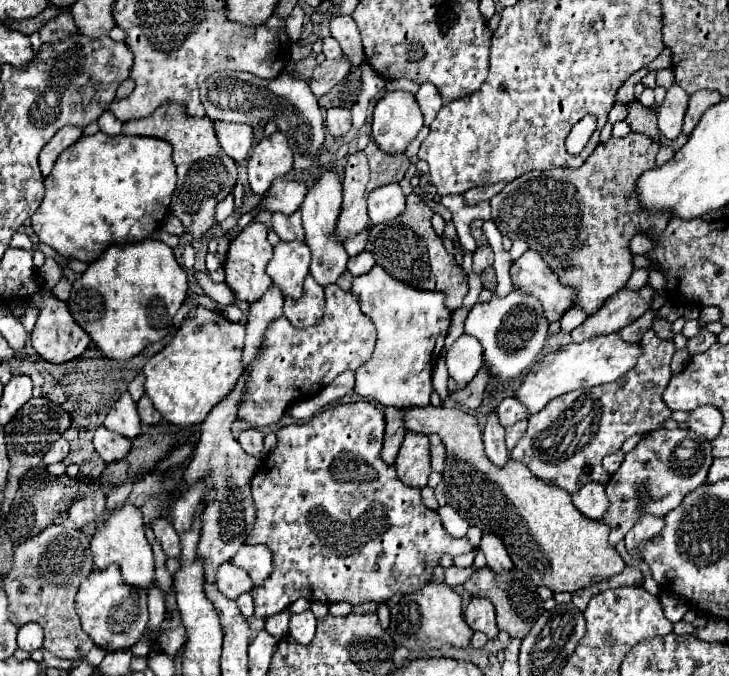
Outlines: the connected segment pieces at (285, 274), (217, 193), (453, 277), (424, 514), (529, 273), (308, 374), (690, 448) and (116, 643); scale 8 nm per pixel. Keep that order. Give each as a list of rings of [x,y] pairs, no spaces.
[[[279,242],[275,254],[267,264],[267,274],[285,298],[299,300],[303,294],[303,282],[309,274],[311,252],[305,242]]]
[[[161,104],[155,112],[151,112],[151,116],[123,122],[123,132],[163,138],[175,148],[177,188],[173,194],[171,212],[181,220],[187,232],[191,232],[195,238],[203,238],[213,224],[215,204],[231,194],[237,182],[237,164],[223,152],[223,148],[219,148],[213,124],[197,116],[187,116],[179,104]]]
[[[417,194],[407,196],[407,208],[403,216],[397,216],[393,222],[369,226],[369,238],[365,250],[375,256],[375,264],[387,270],[395,280],[417,288],[417,290],[437,290],[445,294],[445,304],[453,312],[457,310],[467,296],[467,274],[457,268],[455,260],[443,246],[443,240],[431,226],[433,210],[421,202]]]
[[[367,400],[331,406],[331,408],[323,410],[323,412],[319,412],[319,414],[315,414],[305,424],[287,424],[287,426],[283,426],[277,432],[277,446],[275,446],[275,450],[267,458],[263,458],[263,464],[259,464],[259,472],[255,472],[253,482],[251,482],[251,496],[253,496],[253,502],[255,502],[257,518],[255,518],[251,534],[247,536],[247,544],[265,544],[273,552],[273,572],[271,572],[269,580],[263,586],[251,590],[253,598],[255,598],[255,616],[257,618],[273,616],[275,612],[285,610],[297,598],[305,598],[309,602],[323,602],[323,604],[333,604],[333,602],[349,602],[349,604],[377,602],[377,604],[383,604],[397,592],[399,594],[409,594],[409,592],[417,592],[419,588],[423,588],[431,580],[433,568],[439,564],[439,558],[443,554],[457,556],[457,554],[465,554],[465,552],[473,550],[473,546],[469,544],[467,536],[465,538],[449,536],[447,530],[443,528],[437,512],[429,510],[423,504],[419,488],[405,486],[403,482],[399,482],[395,470],[381,460],[383,436],[385,436],[383,410],[377,408],[375,404],[367,402]]]
[[[527,250],[519,260],[511,264],[511,280],[517,288],[539,298],[549,322],[561,318],[567,308],[573,306],[573,292],[559,284],[547,262],[533,250]]]
[[[329,284],[325,288],[327,308],[319,324],[297,330],[291,328],[285,316],[279,316],[265,332],[263,352],[251,364],[249,384],[245,400],[239,408],[239,418],[253,426],[267,426],[283,416],[289,404],[315,396],[321,388],[331,384],[339,374],[361,368],[375,348],[375,326],[359,310],[351,292],[343,292],[339,286]]]
[[[659,428],[651,434],[645,434],[641,442],[625,454],[621,468],[605,484],[609,508],[603,514],[601,522],[611,528],[609,542],[617,546],[617,542],[621,542],[625,534],[633,528],[633,524],[645,514],[665,518],[669,510],[677,508],[677,504],[689,492],[697,490],[705,482],[711,462],[711,444],[703,440],[703,436],[691,432],[691,428]]]
[[[109,566],[103,572],[93,570],[83,580],[75,596],[75,602],[77,602],[77,614],[81,618],[83,630],[103,650],[127,650],[145,634],[147,620],[149,620],[147,592],[125,584],[117,566]]]

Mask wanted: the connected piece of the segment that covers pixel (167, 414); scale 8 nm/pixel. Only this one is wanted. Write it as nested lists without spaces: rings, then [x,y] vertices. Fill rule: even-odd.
[[[197,306],[195,316],[187,318],[177,330],[171,342],[151,356],[143,368],[145,374],[145,396],[155,404],[155,408],[161,412],[161,416],[181,428],[189,428],[193,424],[199,424],[207,418],[211,408],[233,390],[237,378],[243,372],[241,364],[241,350],[243,350],[243,338],[245,338],[245,326],[239,322],[229,322],[219,312],[211,312],[209,308]]]

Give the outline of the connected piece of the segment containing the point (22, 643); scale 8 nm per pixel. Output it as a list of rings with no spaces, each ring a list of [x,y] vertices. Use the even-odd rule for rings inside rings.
[[[29,622],[29,624],[25,624],[25,626],[19,628],[17,644],[19,644],[21,650],[27,650],[27,652],[39,650],[41,648],[41,642],[43,642],[43,630],[39,628],[39,624]]]

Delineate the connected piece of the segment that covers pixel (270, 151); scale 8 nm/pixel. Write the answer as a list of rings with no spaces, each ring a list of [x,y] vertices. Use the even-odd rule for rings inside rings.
[[[275,132],[269,138],[259,142],[247,160],[249,186],[255,194],[263,196],[271,182],[279,176],[285,176],[293,168],[293,152],[287,144],[287,136],[283,132]]]

